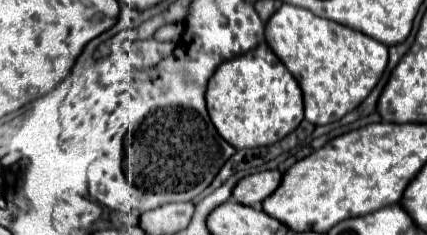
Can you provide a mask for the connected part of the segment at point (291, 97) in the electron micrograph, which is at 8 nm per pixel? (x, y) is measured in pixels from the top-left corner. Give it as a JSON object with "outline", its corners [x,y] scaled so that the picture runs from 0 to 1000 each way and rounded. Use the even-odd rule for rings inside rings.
{"outline":[[[621,179],[578,230],[522,264],[485,357],[480,434],[508,562],[546,630],[635,621],[710,511],[705,374]]]}

